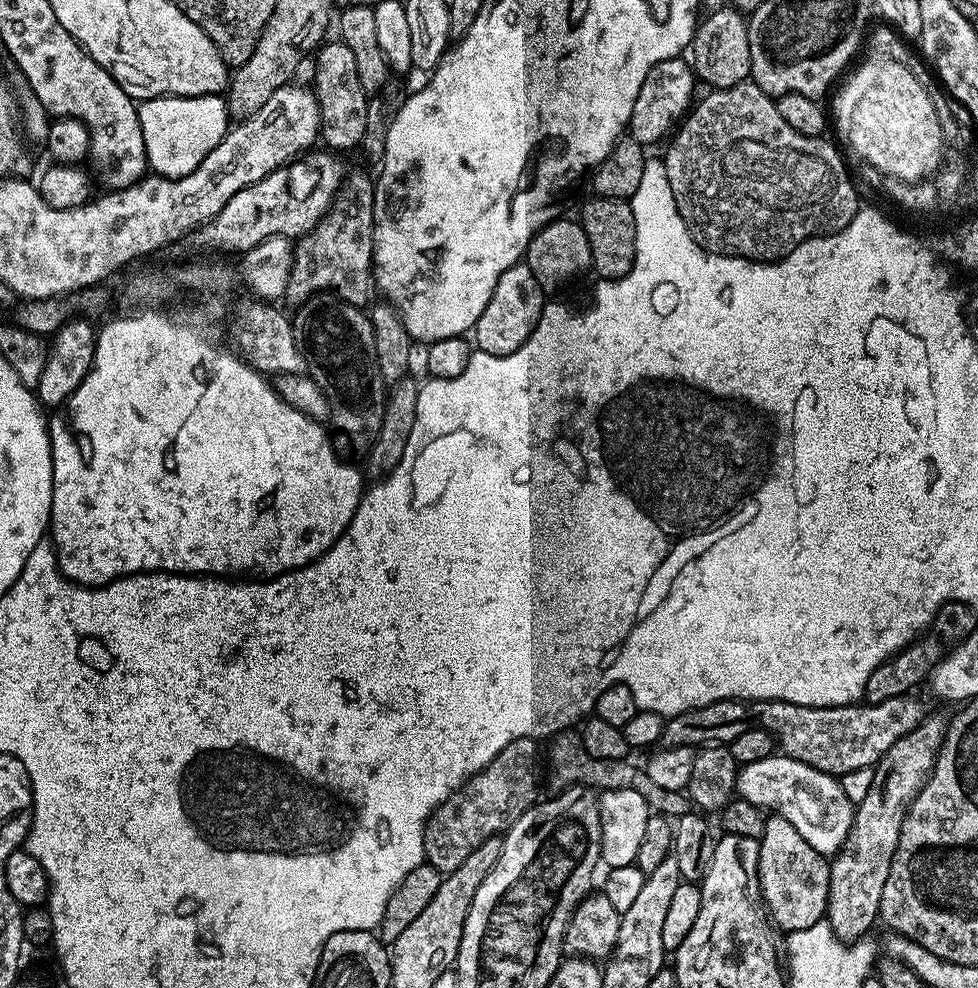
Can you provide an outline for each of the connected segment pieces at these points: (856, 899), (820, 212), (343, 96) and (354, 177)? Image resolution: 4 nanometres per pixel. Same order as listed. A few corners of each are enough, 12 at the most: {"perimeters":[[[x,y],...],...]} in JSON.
{"perimeters":[[[925,715],[874,765],[830,860],[826,913],[851,946],[877,923],[904,816],[947,731]],[[751,79],[662,156],[719,256],[783,260],[862,201],[828,138]],[[347,51],[316,56],[320,136],[361,143],[369,93]],[[349,171],[295,241],[286,300],[374,296],[373,177]]]}

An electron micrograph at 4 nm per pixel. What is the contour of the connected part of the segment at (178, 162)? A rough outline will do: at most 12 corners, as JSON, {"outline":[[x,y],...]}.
{"outline":[[223,95],[137,107],[147,167],[190,174],[230,127]]}

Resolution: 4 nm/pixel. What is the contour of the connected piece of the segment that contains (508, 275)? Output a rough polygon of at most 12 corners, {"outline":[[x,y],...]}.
{"outline":[[526,262],[510,266],[474,329],[475,347],[518,350],[546,293]]}

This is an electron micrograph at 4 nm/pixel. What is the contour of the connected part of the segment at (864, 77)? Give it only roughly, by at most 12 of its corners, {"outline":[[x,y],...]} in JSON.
{"outline":[[877,65],[835,93],[834,124],[884,176],[939,159],[925,92]]}

